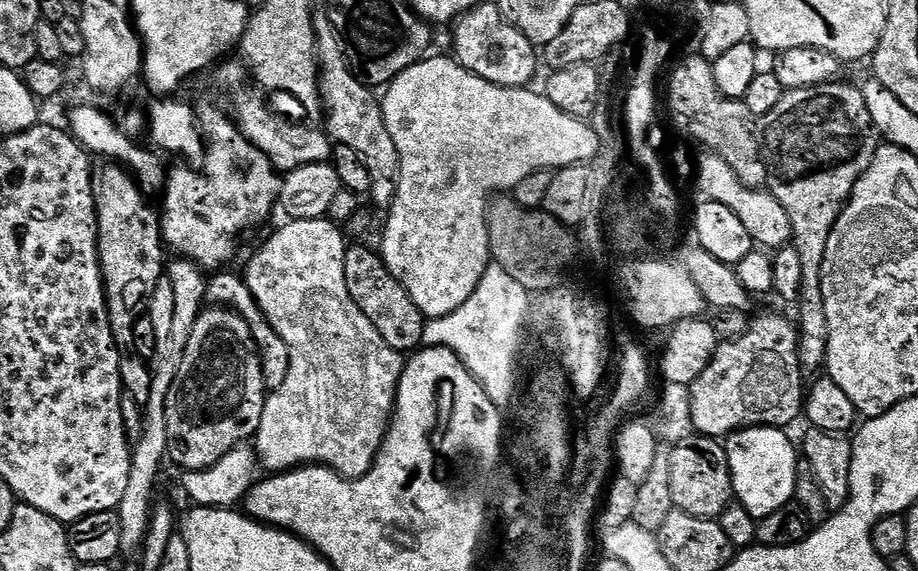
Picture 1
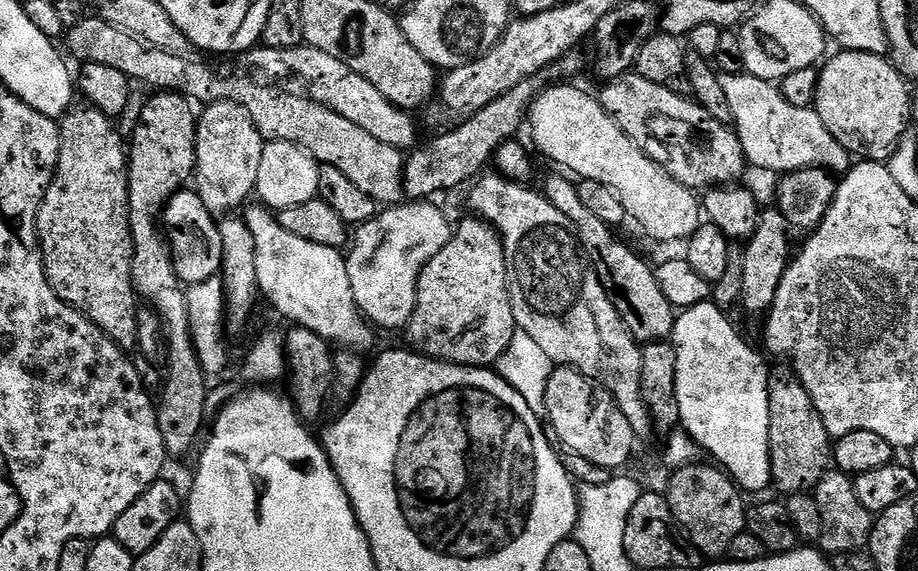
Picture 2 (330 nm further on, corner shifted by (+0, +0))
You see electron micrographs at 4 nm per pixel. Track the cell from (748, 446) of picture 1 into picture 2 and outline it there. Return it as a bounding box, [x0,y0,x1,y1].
[670,302,773,492]

